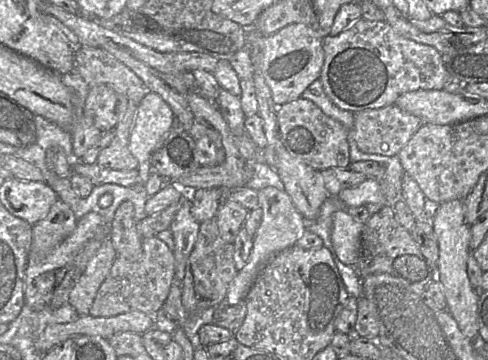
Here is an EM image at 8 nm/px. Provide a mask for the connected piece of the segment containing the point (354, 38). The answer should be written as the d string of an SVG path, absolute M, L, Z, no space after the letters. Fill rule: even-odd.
M361 17L338 35L323 36L322 48L324 62L319 80L324 93L338 108L354 114L392 105L406 92L421 89L441 90L451 80L443 64L442 54L436 48L399 35L385 20L370 21Z

